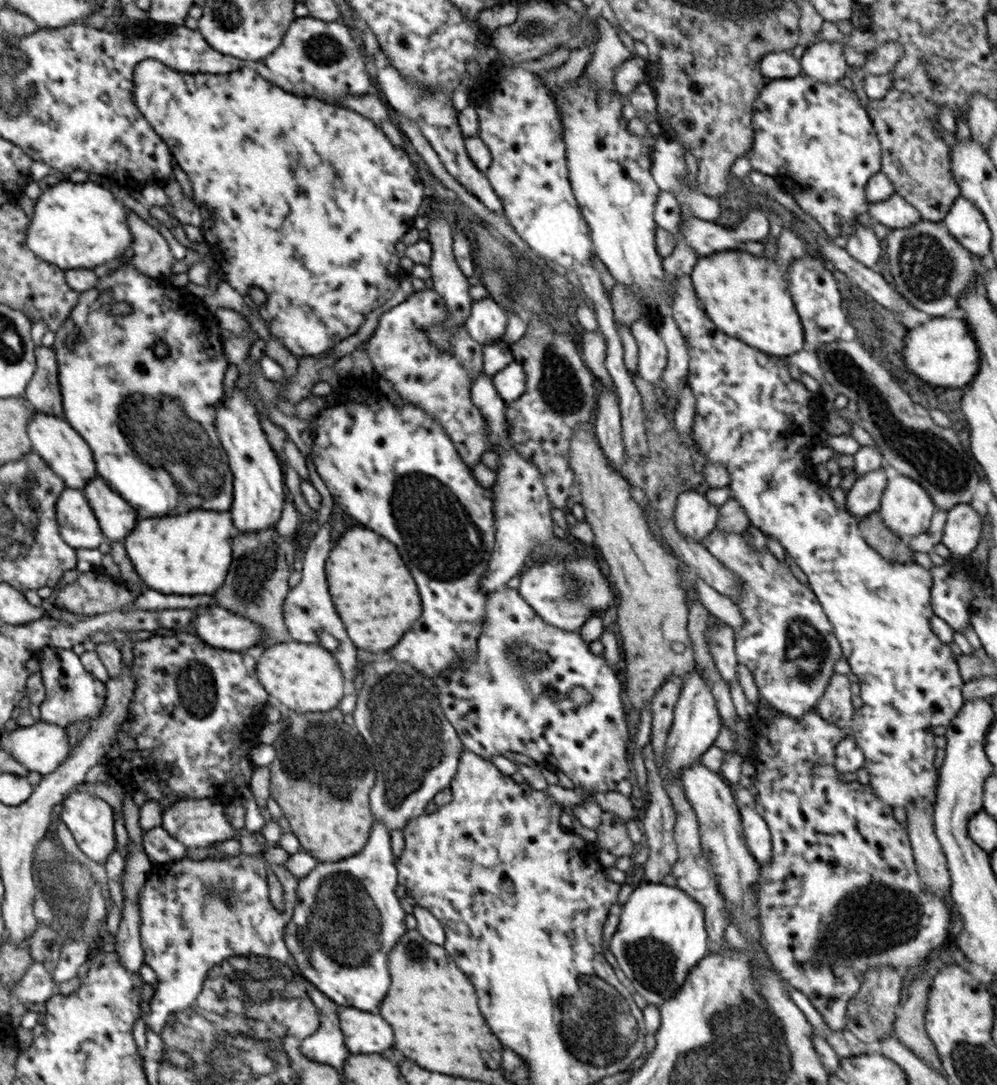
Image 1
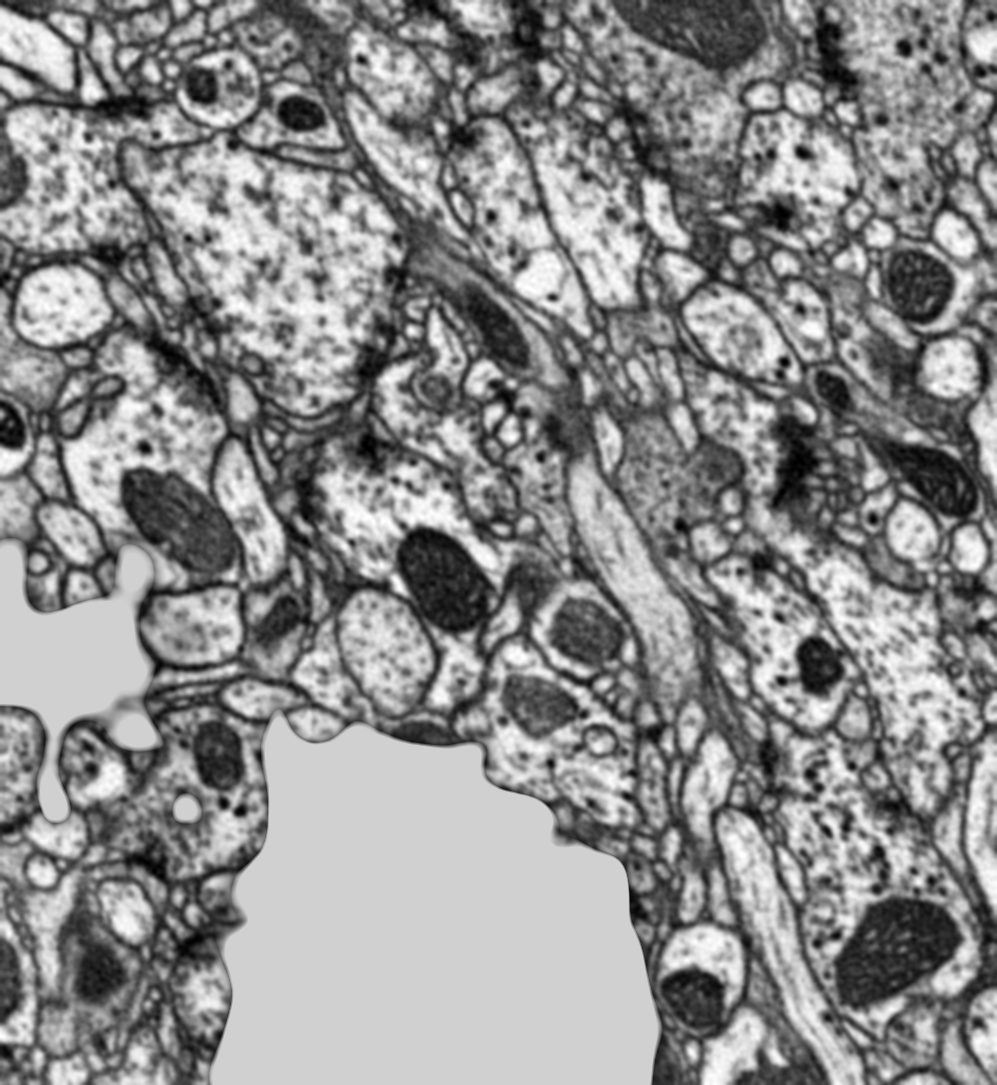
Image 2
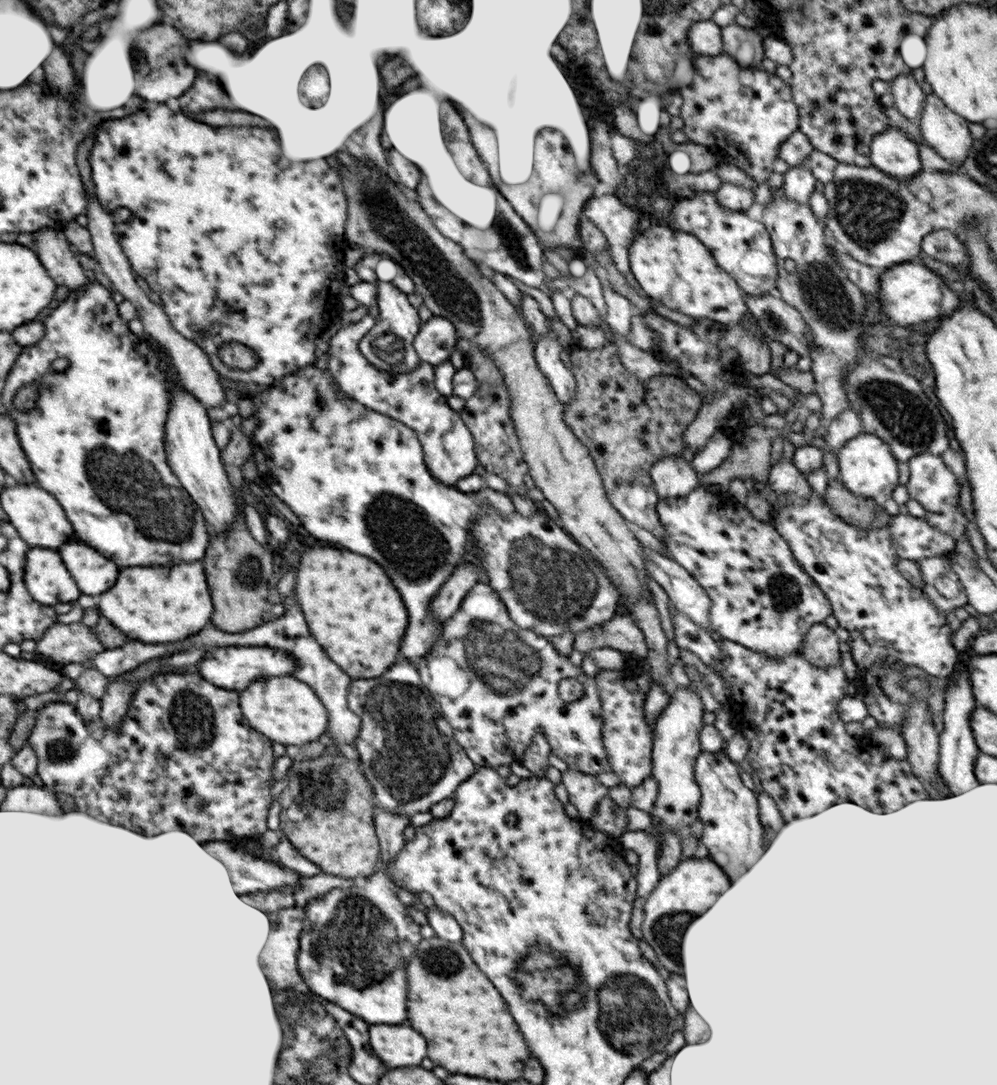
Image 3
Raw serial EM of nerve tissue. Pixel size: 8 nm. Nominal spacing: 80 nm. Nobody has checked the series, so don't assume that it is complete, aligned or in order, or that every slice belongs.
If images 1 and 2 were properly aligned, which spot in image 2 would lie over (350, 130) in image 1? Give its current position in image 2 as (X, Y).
(331, 190)

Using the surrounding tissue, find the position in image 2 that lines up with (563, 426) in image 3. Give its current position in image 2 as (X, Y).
(608, 478)

